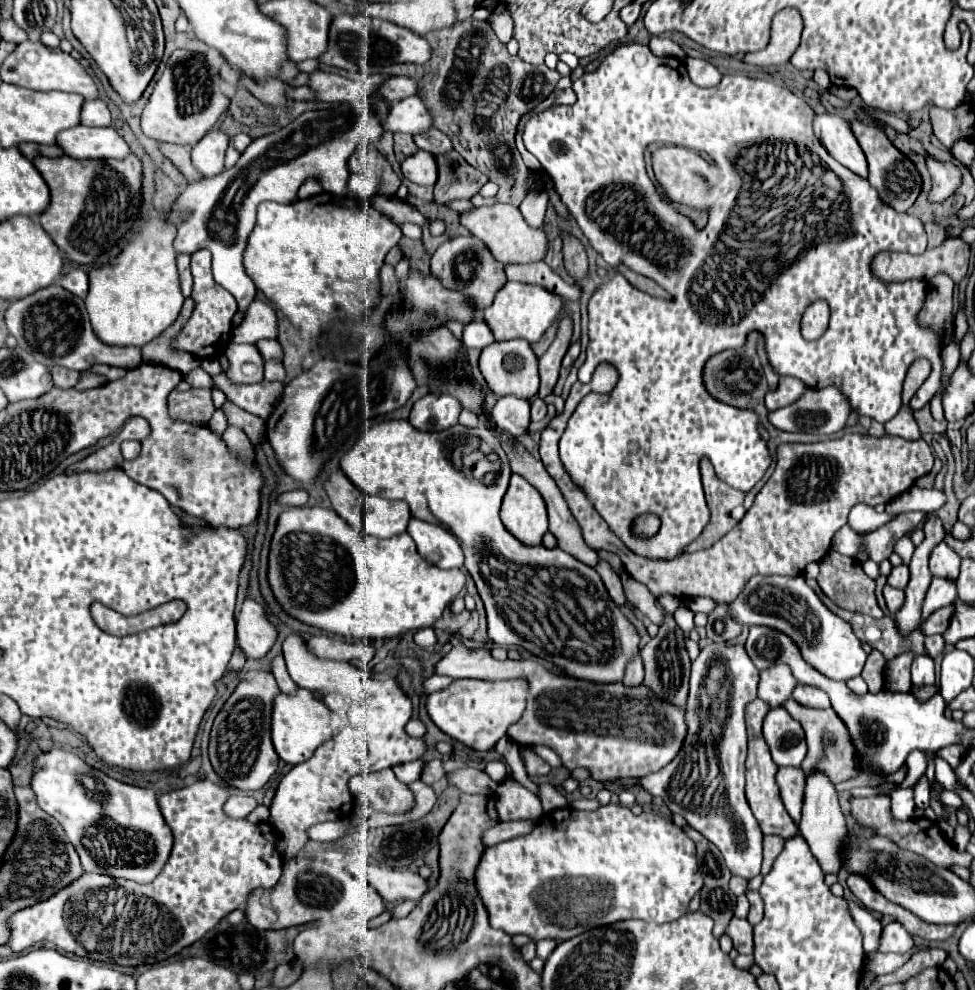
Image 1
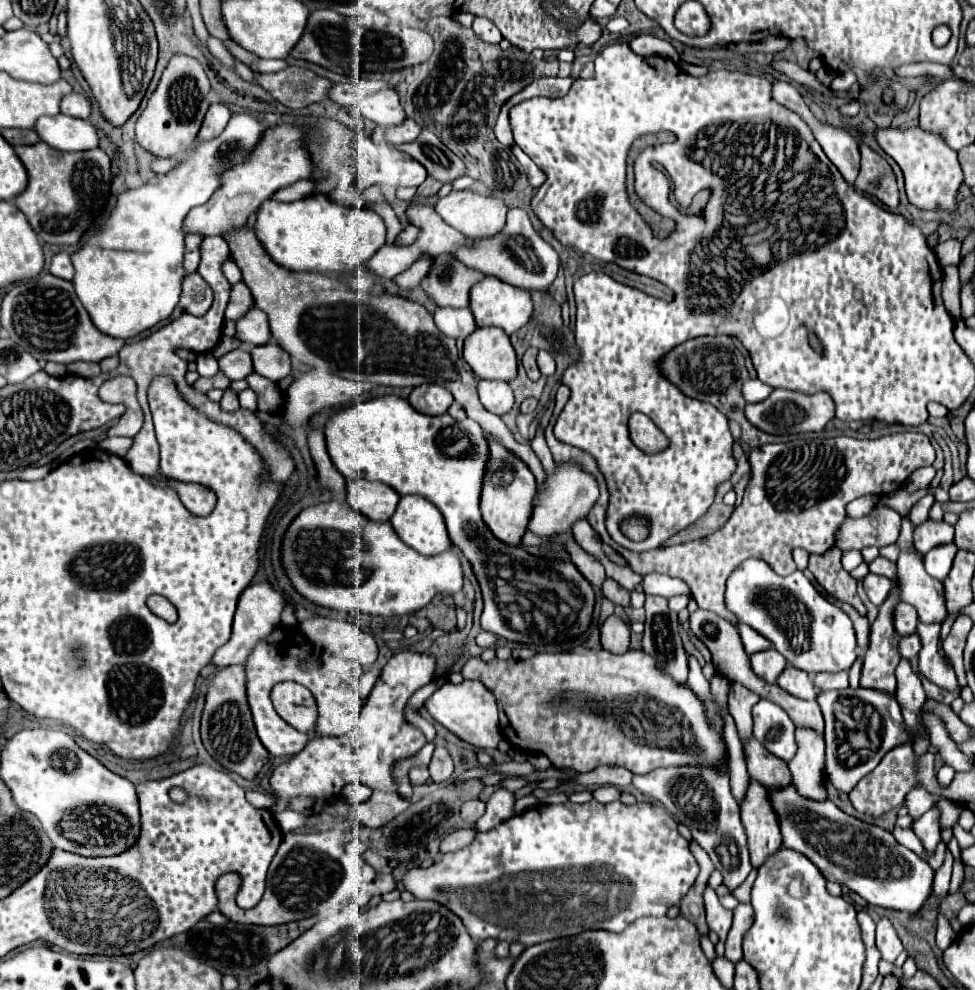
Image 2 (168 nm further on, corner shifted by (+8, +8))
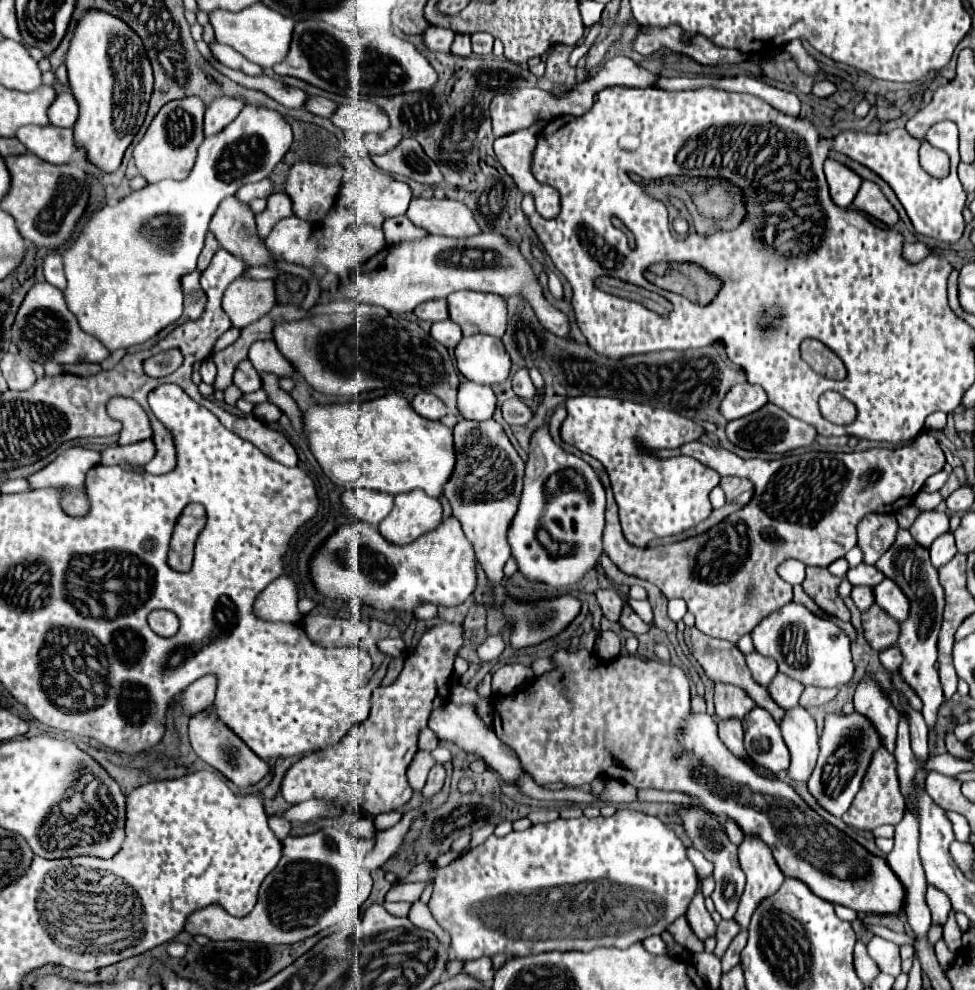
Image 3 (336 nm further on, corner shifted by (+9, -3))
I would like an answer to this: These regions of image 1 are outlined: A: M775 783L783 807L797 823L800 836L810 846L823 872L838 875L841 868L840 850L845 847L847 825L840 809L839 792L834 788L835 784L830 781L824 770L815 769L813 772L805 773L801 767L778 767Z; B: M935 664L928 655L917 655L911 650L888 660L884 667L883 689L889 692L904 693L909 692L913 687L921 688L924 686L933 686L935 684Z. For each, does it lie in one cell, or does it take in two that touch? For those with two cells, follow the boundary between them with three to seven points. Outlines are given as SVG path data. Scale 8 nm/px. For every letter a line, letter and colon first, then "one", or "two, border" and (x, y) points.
A: two, border (805, 773), (802, 789), (801, 816), (797, 822)
B: two, border (917, 655), (910, 664), (910, 683), (913, 686)

